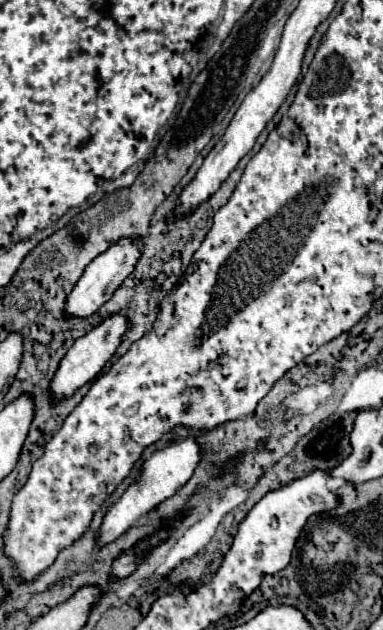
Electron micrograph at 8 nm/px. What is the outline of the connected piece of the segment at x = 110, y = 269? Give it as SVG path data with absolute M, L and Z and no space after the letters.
M117 242L117 246L113 246L113 250L107 250L105 254L101 254L101 258L95 258L85 268L83 276L79 278L79 282L67 296L67 302L63 308L65 316L67 318L87 318L87 316L95 314L121 286L121 282L125 280L125 274L129 274L129 270L133 270L133 266L137 262L137 254L139 254L139 250L133 246L133 242Z

